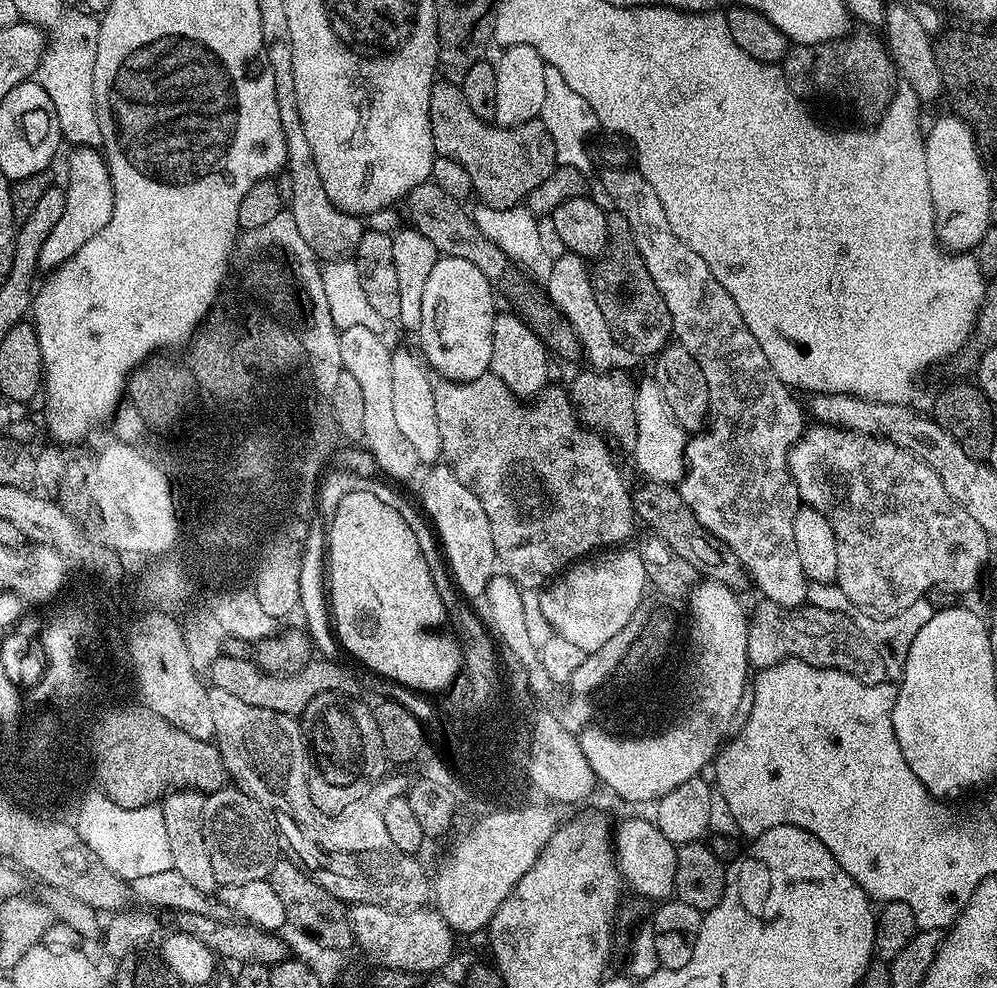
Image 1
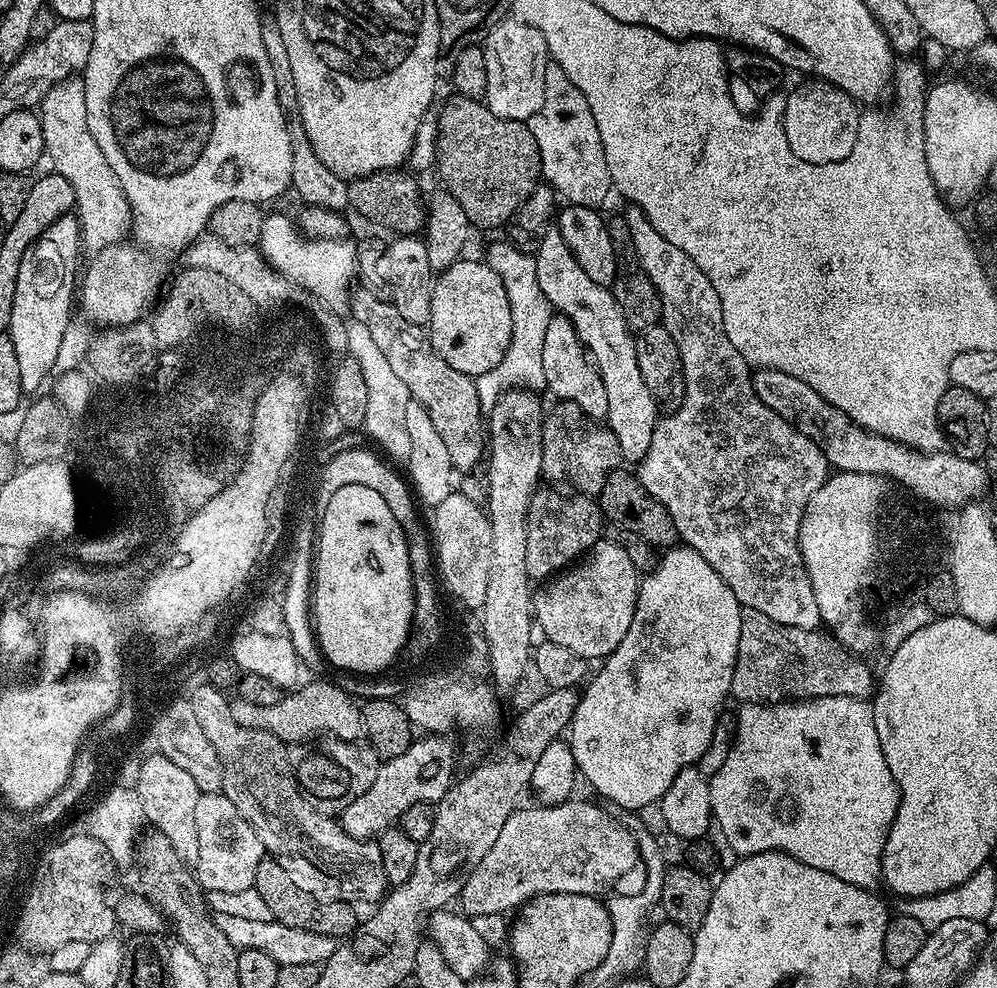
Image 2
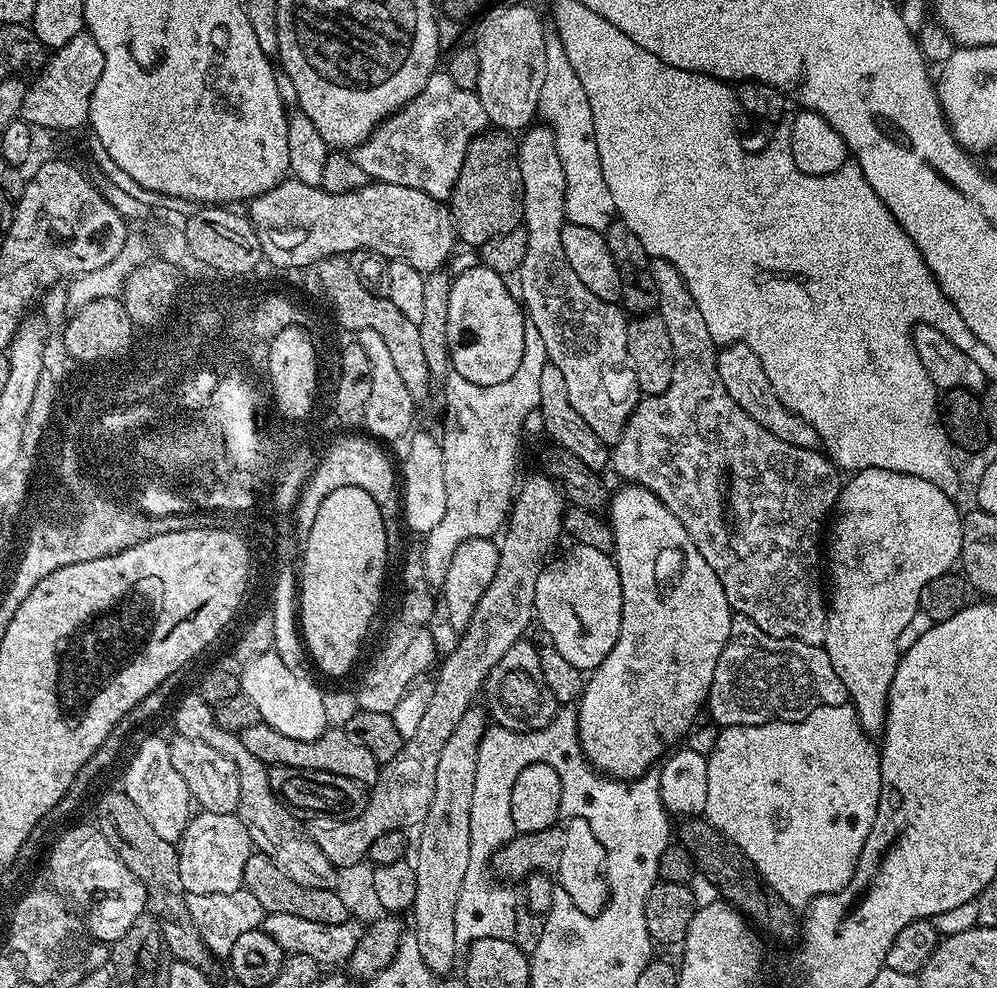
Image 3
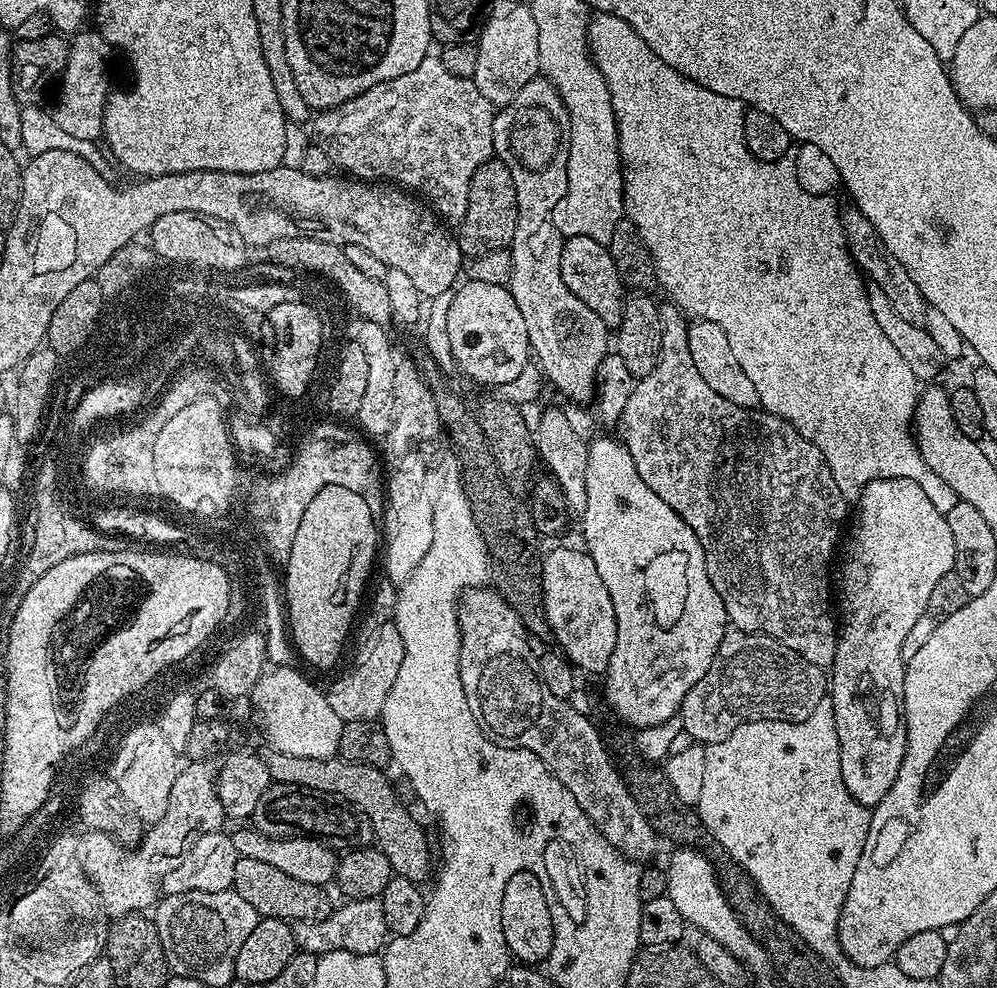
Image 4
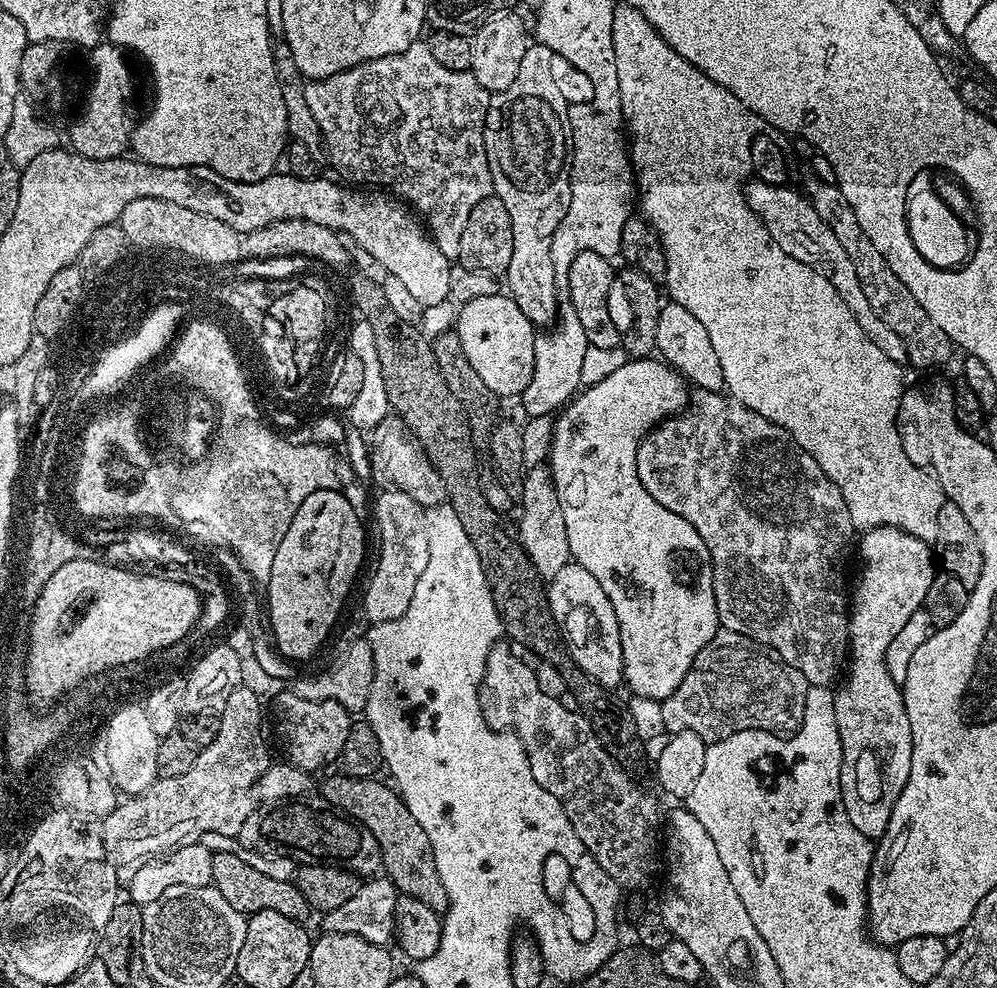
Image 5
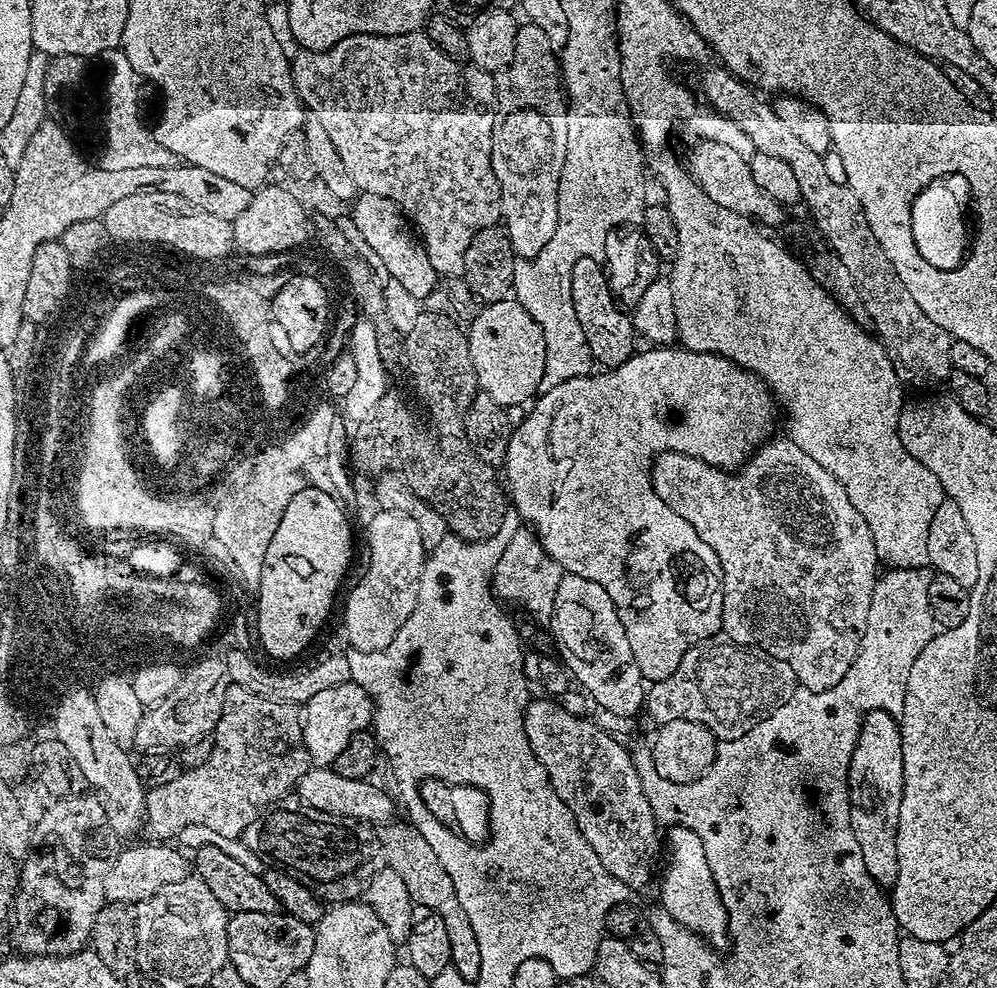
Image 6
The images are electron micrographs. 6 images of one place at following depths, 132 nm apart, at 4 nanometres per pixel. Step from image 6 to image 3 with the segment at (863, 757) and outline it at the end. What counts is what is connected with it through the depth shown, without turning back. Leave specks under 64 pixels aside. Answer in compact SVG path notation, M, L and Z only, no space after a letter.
M867 468L861 472L851 473L847 477L846 483L841 487L840 497L836 499L834 509L834 519L830 524L830 536L832 532L832 541L826 544L826 560L832 565L827 565L826 580L832 583L832 592L830 588L830 603L827 605L828 625L826 626L826 638L823 647L826 654L830 658L830 662L834 662L834 670L838 674L838 678L842 678L842 682L848 691L850 706L858 714L858 723L864 727L864 731L869 734L880 734L884 731L884 723L886 722L886 714L888 713L888 695L890 694L890 682L894 682L894 674L900 665L900 657L902 651L898 646L899 634L909 625L910 618L920 610L920 595L926 586L926 582L934 582L934 578L938 578L944 572L953 571L957 567L960 551L962 550L962 512L956 509L957 501L953 497L948 496L942 490L938 490L938 486L934 486L934 482L930 482L926 478L918 478L910 474L902 474L894 470L882 470L881 468Z

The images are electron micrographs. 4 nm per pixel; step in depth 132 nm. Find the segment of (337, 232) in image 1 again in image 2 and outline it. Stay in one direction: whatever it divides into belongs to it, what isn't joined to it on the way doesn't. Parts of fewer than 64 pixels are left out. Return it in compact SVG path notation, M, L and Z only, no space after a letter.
M274 22L262 23L262 43L266 46L266 58L270 58L270 66L274 70L274 82L278 90L278 102L284 115L288 117L288 133L292 147L292 183L291 191L297 192L305 201L305 205L313 208L325 208L330 212L343 213L348 208L348 184L340 176L335 176L314 154L314 146L310 146L310 138L306 138L304 124L300 121L300 107L294 90L294 74L290 74L290 54L286 50L286 42L282 42L282 34Z

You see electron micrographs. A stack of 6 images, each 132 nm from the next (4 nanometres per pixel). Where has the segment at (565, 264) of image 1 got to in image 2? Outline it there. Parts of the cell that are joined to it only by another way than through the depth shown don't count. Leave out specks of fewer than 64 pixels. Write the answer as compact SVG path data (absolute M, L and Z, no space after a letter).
M553 315L548 326L543 343L542 371L545 374L546 388L556 395L557 401L574 402L590 418L607 417L606 390L602 386L600 373L596 371L596 365L590 359L584 343L578 338L574 326L565 316Z

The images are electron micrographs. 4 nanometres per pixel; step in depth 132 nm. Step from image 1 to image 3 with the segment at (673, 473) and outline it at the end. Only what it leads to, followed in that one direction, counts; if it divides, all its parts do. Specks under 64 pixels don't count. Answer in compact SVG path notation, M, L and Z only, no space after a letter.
M544 122L529 127L519 137L516 153L520 166L520 181L524 187L522 227L527 231L526 254L518 269L518 296L527 319L537 328L546 344L548 363L562 370L562 378L566 381L566 394L570 394L570 406L578 410L582 422L586 422L586 426L590 426L590 430L594 430L594 434L598 434L598 438L602 438L604 444L611 446L618 442L630 414L642 399L636 375L628 358L629 317L620 304L611 304L590 294L590 290L582 286L578 274L570 270L570 262L566 262L566 250L562 250L562 230L566 223L566 175L559 158L555 131Z

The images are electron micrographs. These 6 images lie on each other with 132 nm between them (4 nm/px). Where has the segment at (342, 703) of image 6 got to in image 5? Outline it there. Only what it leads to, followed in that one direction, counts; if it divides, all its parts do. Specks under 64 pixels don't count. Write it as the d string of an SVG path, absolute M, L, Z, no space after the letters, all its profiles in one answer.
M288 690L276 700L276 728L288 751L287 759L299 768L315 770L323 764L339 761L342 746L346 746L348 731L354 723L348 709L336 700L307 700Z

